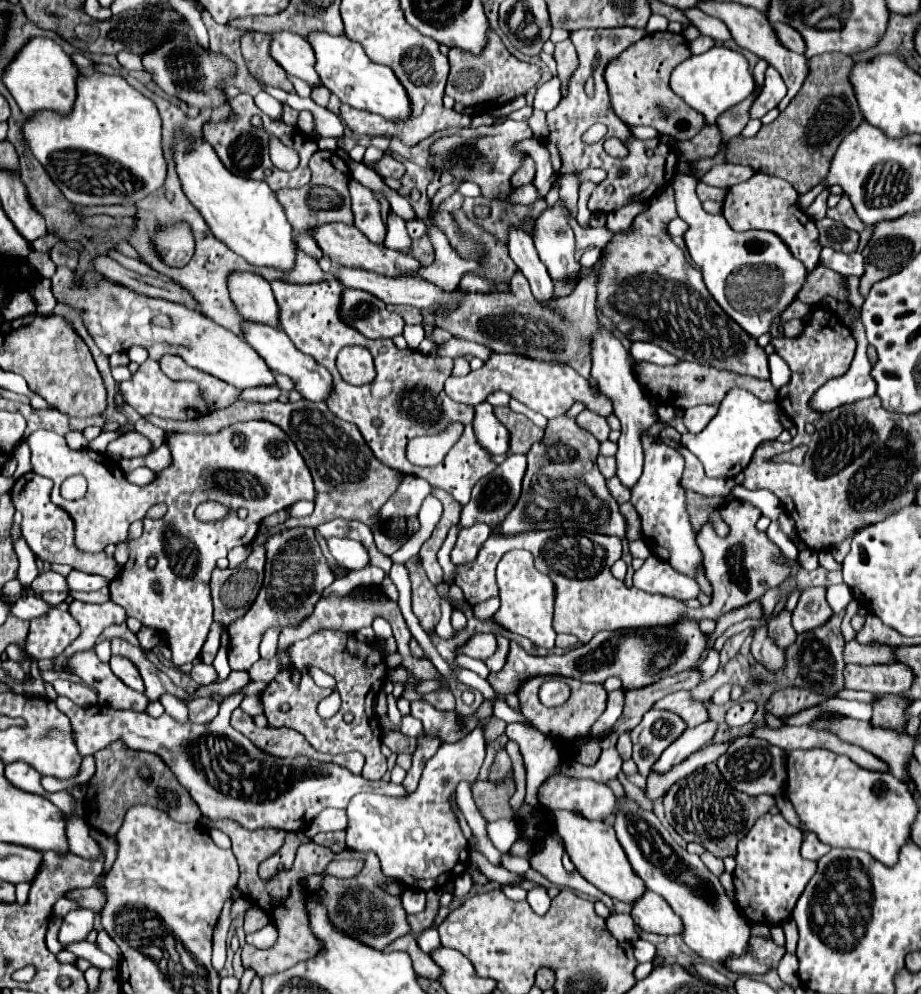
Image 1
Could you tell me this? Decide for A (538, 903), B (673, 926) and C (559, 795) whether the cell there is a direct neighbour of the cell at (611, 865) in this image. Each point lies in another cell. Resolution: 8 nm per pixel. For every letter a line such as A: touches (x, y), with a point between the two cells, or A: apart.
A: apart
B: touches (639, 897)
C: touches (577, 814)

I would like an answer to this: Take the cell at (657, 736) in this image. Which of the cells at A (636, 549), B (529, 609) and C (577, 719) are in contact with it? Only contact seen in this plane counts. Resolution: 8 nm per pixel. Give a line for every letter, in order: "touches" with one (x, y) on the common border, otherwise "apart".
A: apart
B: apart
C: apart

